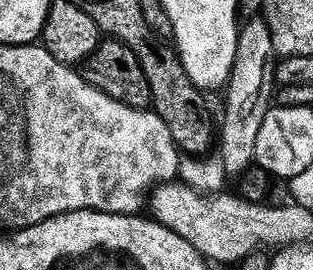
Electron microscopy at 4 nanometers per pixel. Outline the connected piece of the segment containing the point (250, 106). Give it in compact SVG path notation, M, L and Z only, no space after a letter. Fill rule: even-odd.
M255 16L241 27L238 36L238 56L234 60L232 75L234 74L234 95L230 98L230 107L226 110L226 127L222 130L222 138L235 150L236 153L247 153L248 140L257 136L261 126L261 113L254 114L254 101L262 94L262 89L268 82L268 71L271 69L270 57L275 57L274 31L271 23L262 19L262 16Z

